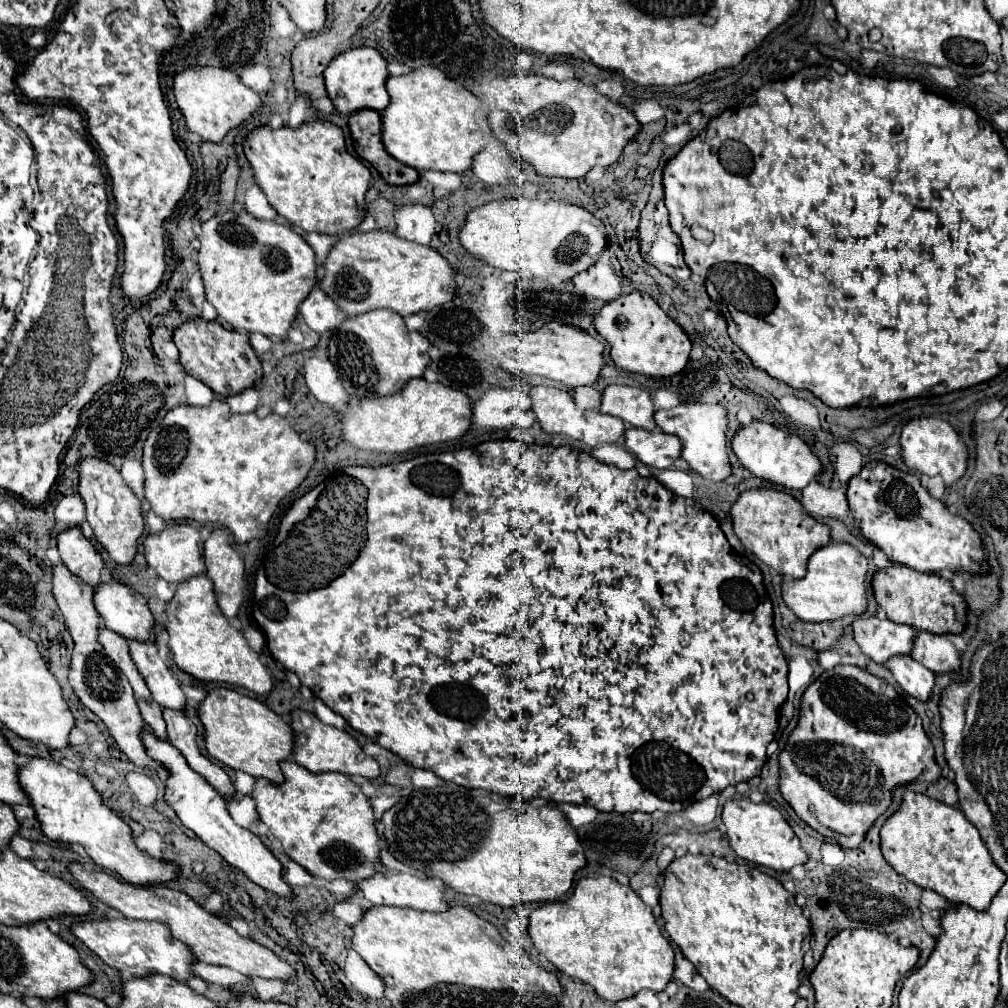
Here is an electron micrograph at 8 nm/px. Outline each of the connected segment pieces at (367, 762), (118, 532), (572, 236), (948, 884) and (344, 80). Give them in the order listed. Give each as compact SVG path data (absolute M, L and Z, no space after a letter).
M302 710L292 712L292 730L296 732L294 742L294 760L304 766L310 772L340 772L346 776L362 776L368 780L374 780L380 776L378 762L372 756L366 756L362 752L362 746L344 730L338 730L334 726L322 724L316 716L308 714L308 722L304 722L300 716L304 716Z
M84 458L80 462L78 494L82 496L86 504L86 520L92 526L96 540L106 548L108 556L116 564L122 564L122 566L130 564L138 548L138 538L144 532L144 518L142 518L140 500L124 484L120 472L112 464L106 464L104 460Z
M528 198L498 200L472 210L458 238L470 254L494 268L518 274L526 270L532 276L558 276L562 280L590 268L608 242L602 222L586 208L568 202Z
M906 792L902 806L888 818L880 838L884 858L898 874L920 888L938 892L952 904L986 910L1006 882L1006 874L994 864L978 828L958 808L930 800L924 794Z
M370 46L348 48L346 52L334 56L324 70L328 96L330 96L332 104L336 106L336 110L346 114L346 116L350 116L354 110L358 112L362 108L372 108L372 110L378 110L378 112L384 110L390 102L388 92L386 92L388 76L390 76L390 72L388 72L386 58Z

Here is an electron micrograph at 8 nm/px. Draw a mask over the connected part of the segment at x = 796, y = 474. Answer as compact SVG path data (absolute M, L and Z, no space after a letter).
M752 422L748 426L742 426L732 438L732 450L742 462L742 466L750 470L754 476L790 490L806 488L822 472L818 456L802 438L792 436L766 422Z

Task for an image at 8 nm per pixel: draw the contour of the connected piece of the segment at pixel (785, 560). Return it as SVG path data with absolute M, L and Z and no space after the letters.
M754 488L740 494L732 506L734 532L754 556L782 576L804 578L808 558L830 542L830 528L804 512L802 504L786 492L774 488Z

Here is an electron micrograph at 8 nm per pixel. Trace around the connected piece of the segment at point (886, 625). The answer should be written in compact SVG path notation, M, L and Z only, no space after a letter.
M858 616L852 624L854 630L854 640L860 646L860 650L874 662L884 664L888 662L892 656L910 656L912 648L914 648L914 640L916 640L916 630L908 628L904 624L894 624L892 620L880 620L880 618L866 618L866 616Z

